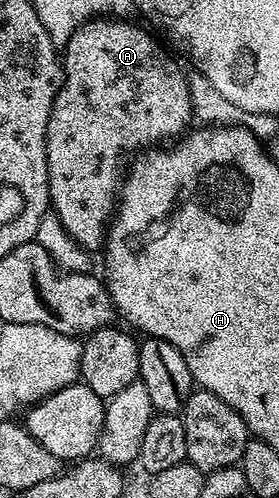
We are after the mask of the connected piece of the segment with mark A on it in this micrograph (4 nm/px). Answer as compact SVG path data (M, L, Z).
M108 17L103 21L92 21L75 31L70 41L62 49L62 82L59 84L56 100L46 125L46 169L48 170L48 202L58 221L65 227L66 233L80 247L89 253L96 253L104 246L106 228L115 212L118 202L118 192L126 174L126 164L133 153L143 152L153 145L175 140L189 130L193 122L192 98L188 88L188 75L180 72L180 67L139 27L136 23L128 23L124 17Z

